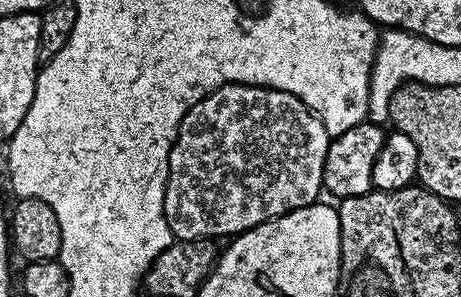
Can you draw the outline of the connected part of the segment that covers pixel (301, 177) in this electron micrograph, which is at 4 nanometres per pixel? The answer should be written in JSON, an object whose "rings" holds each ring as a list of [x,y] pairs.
{"rings":[[[227,83],[219,87],[217,91],[202,97],[198,105],[191,107],[186,117],[182,117],[182,125],[178,129],[168,158],[168,180],[164,186],[164,216],[173,240],[216,239],[221,237],[220,235],[235,237],[241,235],[243,231],[249,231],[251,227],[257,227],[294,209],[317,202],[321,198],[324,186],[324,166],[329,142],[330,136],[322,120],[302,100],[285,91],[279,91],[273,87],[255,87],[245,83]]]}

